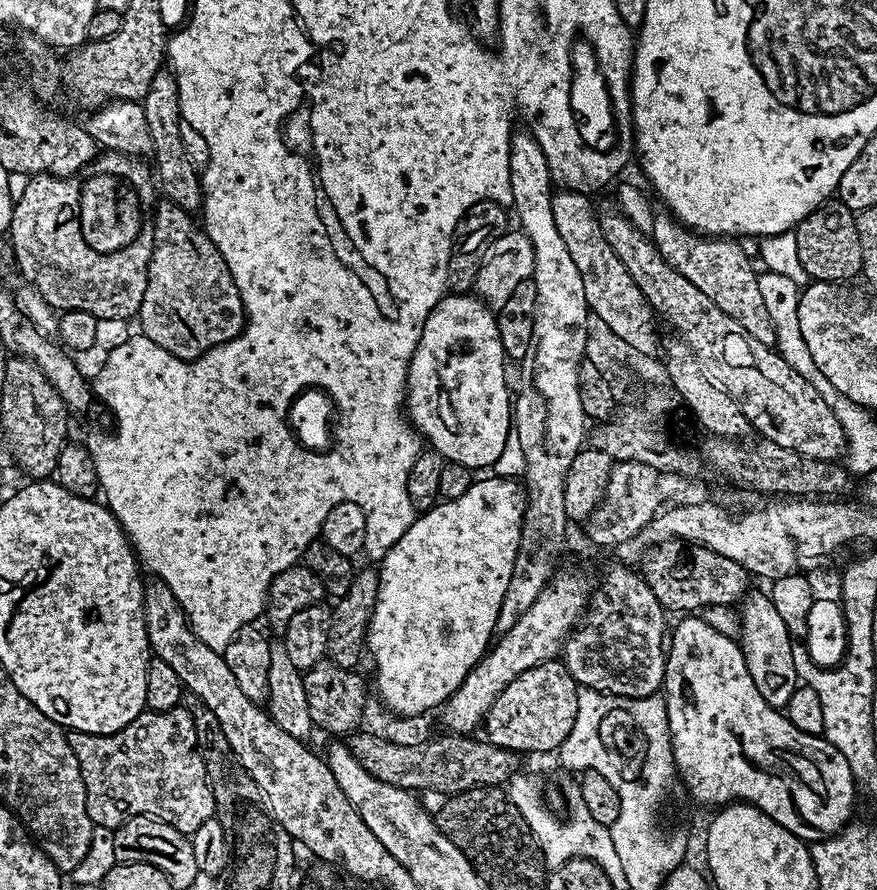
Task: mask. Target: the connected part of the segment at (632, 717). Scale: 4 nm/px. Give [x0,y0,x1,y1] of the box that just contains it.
[558,687,674,792]

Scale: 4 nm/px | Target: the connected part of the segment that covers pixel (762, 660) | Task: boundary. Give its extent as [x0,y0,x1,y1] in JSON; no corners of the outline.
[738,591,798,709]

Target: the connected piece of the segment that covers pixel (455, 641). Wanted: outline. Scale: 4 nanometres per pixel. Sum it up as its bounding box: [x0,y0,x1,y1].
[367,474,526,716]

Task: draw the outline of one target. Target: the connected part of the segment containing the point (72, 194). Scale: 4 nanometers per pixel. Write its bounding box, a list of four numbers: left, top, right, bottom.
[10,172,154,322]

